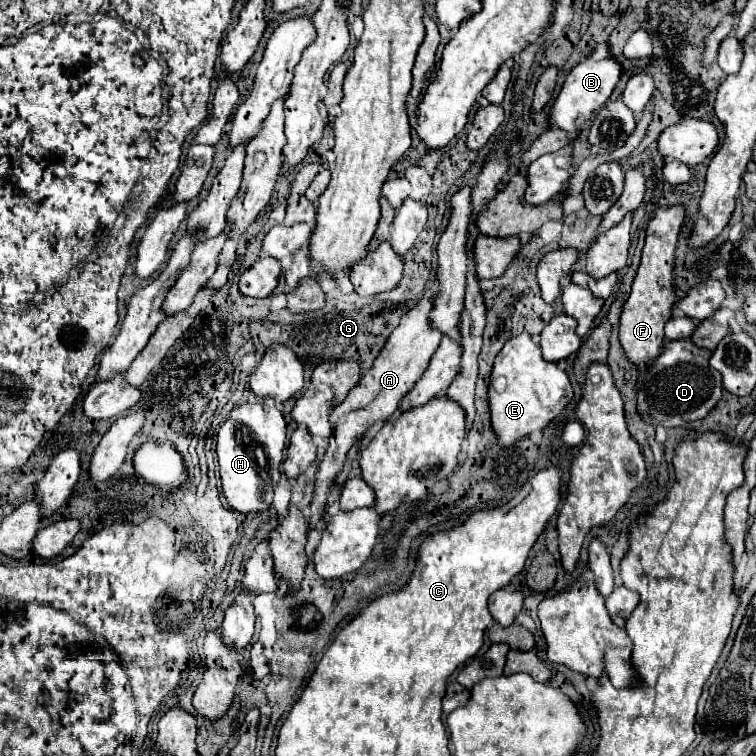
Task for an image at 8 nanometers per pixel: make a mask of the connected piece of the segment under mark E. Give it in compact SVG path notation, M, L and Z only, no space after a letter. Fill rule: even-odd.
M524 332L510 338L494 360L488 388L490 424L498 444L510 446L534 430L544 430L546 424L566 408L572 396L574 392L566 372L542 358L540 346L532 342L530 334Z

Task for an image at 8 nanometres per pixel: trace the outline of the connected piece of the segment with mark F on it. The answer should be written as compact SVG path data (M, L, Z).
M682 204L662 206L656 210L654 218L646 228L642 262L638 266L636 278L632 282L632 292L620 316L620 342L626 350L626 356L638 366L646 366L662 350L664 324L670 320L670 310L676 304L676 292L672 290L672 260L684 218L686 210Z

